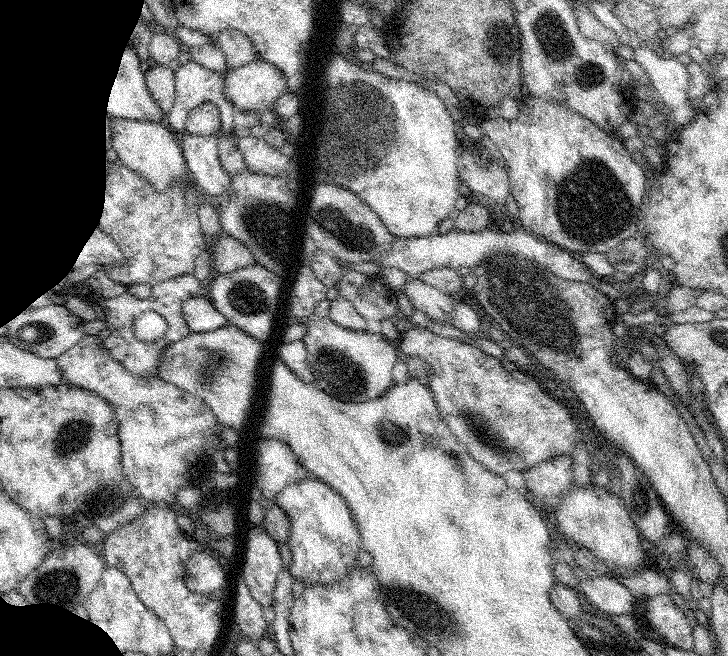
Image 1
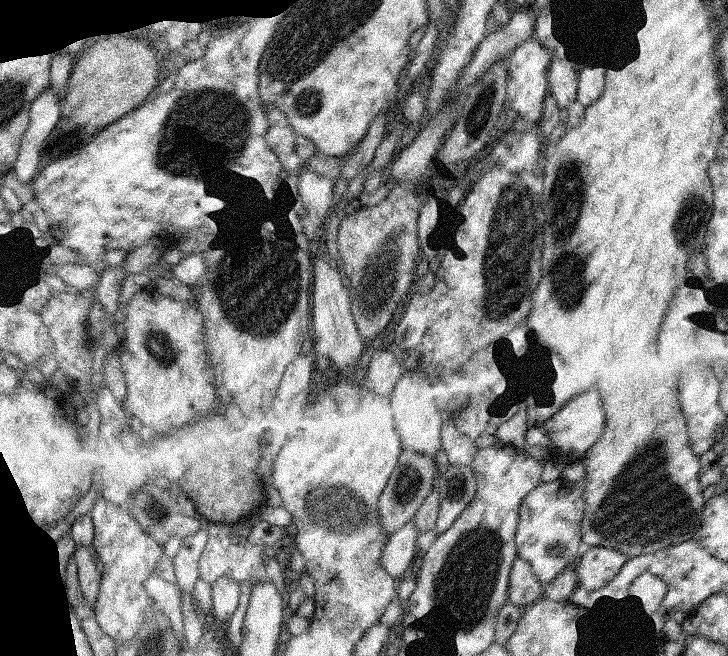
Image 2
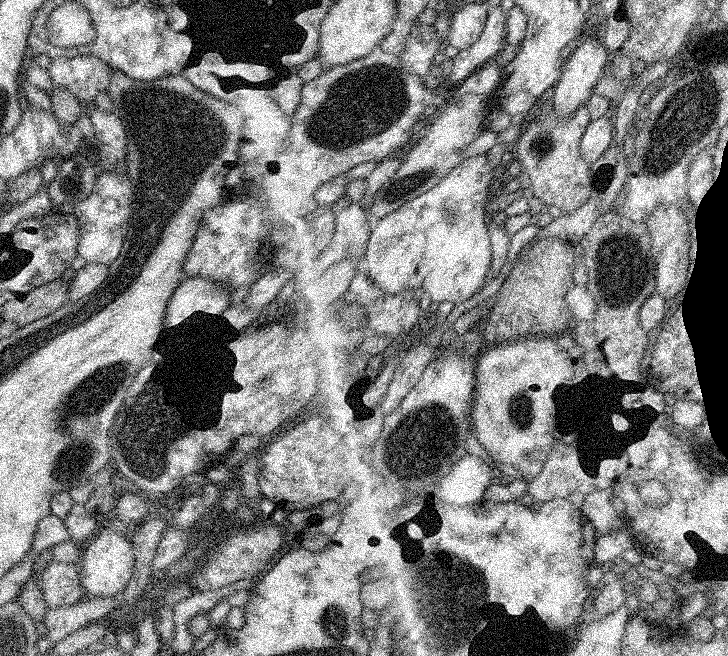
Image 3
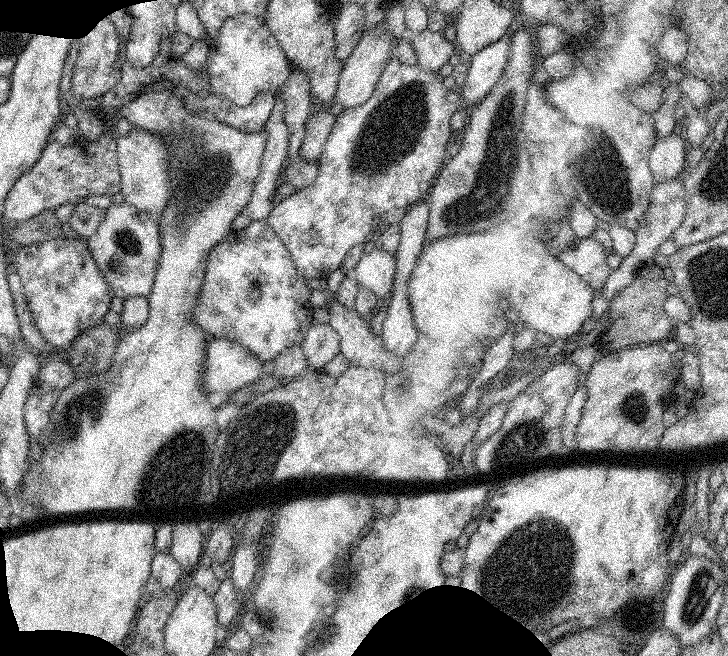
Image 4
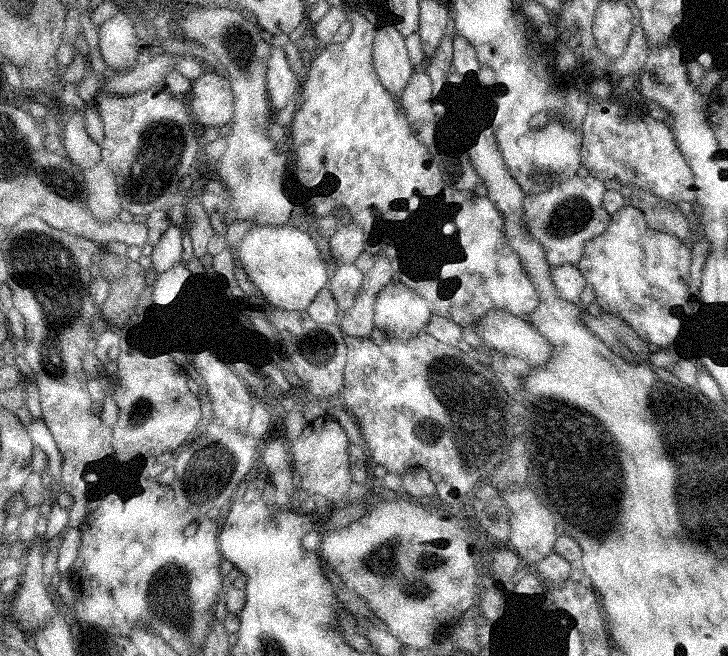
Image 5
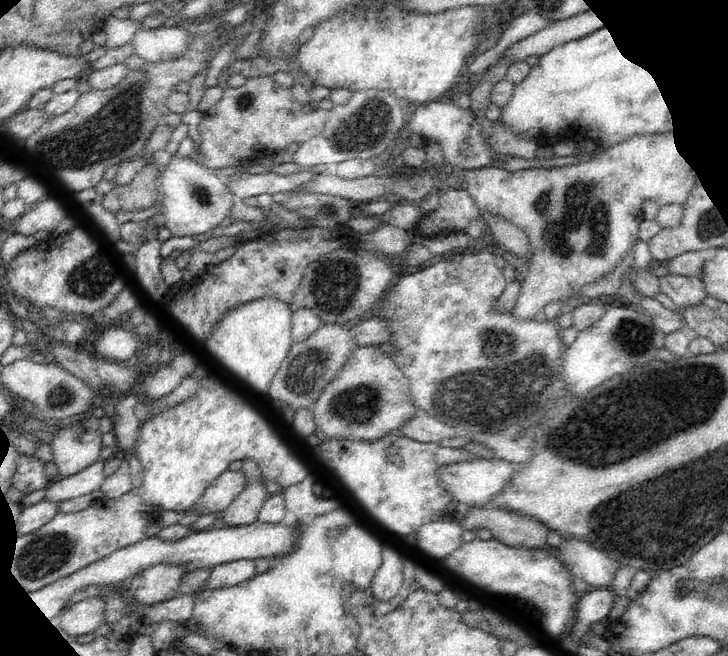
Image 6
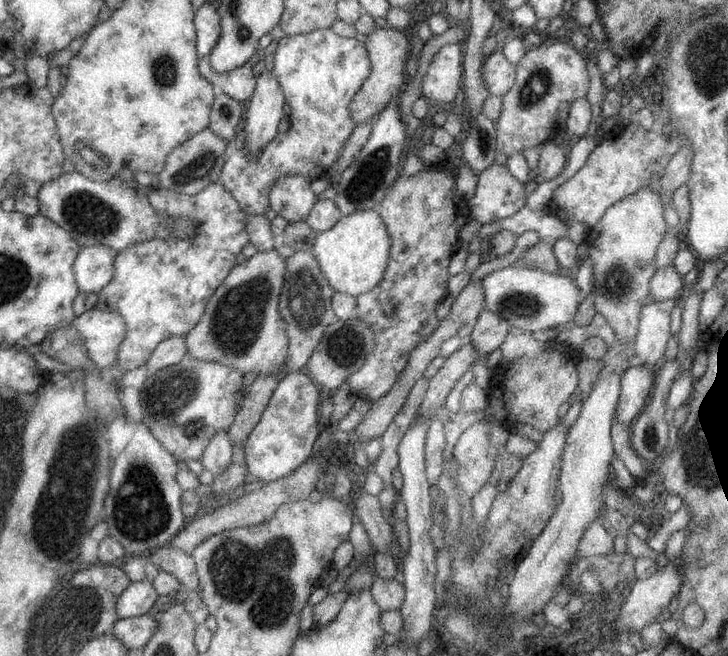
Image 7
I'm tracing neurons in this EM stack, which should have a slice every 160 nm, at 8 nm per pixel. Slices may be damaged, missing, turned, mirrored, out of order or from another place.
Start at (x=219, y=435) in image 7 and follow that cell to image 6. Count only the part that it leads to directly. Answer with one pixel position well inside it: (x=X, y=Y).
(x=579, y=222)

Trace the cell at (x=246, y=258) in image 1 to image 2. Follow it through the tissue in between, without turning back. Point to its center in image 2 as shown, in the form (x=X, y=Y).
(x=524, y=589)

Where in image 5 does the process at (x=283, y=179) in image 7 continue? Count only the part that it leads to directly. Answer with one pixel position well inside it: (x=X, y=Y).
(x=347, y=243)

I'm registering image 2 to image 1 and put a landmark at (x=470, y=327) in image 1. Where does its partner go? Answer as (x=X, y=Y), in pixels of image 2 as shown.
(x=416, y=326)

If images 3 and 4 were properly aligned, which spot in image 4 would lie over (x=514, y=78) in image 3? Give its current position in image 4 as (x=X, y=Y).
(x=543, y=99)

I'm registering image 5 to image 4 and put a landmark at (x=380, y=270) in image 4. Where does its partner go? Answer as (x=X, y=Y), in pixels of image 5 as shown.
(x=332, y=257)

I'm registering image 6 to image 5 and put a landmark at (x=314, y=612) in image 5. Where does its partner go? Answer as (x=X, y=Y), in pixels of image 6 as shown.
(x=557, y=132)

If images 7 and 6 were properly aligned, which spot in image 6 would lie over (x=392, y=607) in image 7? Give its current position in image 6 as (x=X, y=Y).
(x=510, y=88)

